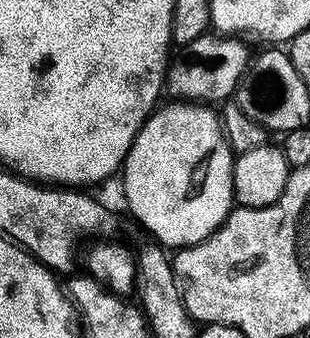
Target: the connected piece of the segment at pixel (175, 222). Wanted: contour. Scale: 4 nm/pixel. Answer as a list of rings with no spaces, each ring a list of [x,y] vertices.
[[[168,102],[165,108],[157,107],[138,130],[122,165],[124,196],[133,218],[152,232],[153,241],[169,249],[202,242],[234,207],[233,159],[215,107],[199,102]]]

